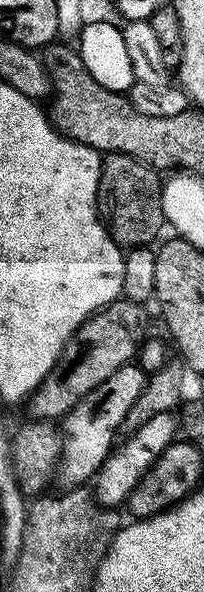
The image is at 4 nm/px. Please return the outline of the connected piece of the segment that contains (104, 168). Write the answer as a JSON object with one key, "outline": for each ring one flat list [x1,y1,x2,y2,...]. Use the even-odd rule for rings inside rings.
{"outline":[[117,151,105,154,100,160,100,179,96,190,96,214,108,230,108,236,121,249,146,247,155,244,160,230,165,230,166,220,160,193,161,176,141,159]]}

